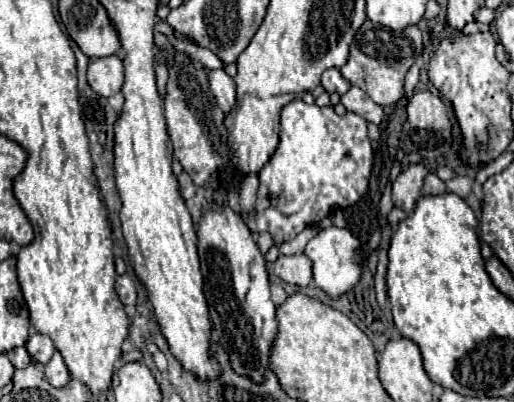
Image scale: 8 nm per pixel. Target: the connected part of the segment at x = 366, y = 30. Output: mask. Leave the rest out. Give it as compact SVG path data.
M365 20L351 42L349 60L345 66L339 68L339 72L351 86L357 86L363 92L367 92L375 104L387 108L387 106L393 106L401 98L405 74L415 62L415 58L419 56L421 48L423 48L421 30L417 26L409 26L405 30L395 32L391 28Z

